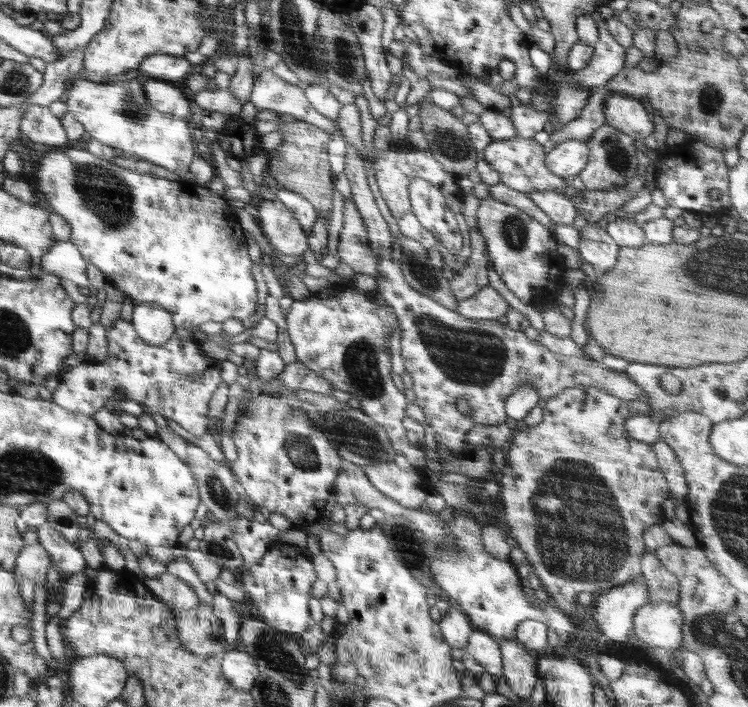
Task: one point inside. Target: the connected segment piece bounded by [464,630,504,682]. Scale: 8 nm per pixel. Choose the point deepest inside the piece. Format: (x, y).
(485, 648)

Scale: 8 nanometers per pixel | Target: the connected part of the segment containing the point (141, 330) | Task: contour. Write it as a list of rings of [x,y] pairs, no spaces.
[[[158,303],[135,305],[131,322],[138,336],[152,345],[166,343],[175,330],[170,311]]]

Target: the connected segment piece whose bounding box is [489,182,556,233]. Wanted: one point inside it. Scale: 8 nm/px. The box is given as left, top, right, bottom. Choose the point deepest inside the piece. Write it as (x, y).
(500, 191)

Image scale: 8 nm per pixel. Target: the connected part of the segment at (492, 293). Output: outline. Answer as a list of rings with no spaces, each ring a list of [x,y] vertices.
[[[486,285],[470,298],[459,300],[456,313],[469,319],[496,319],[505,315],[510,306],[492,286]]]

